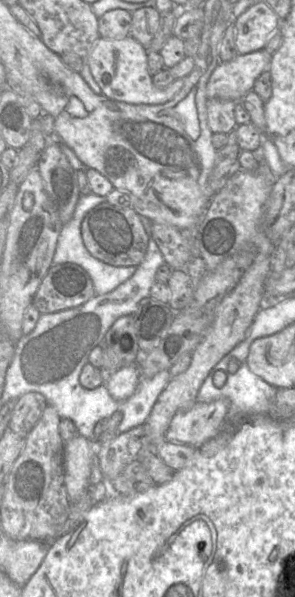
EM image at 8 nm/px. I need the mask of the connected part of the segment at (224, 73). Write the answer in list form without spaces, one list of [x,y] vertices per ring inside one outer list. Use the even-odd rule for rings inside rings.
[[[261,49],[238,53],[232,60],[220,62],[207,82],[207,98],[239,101],[253,90],[255,80],[268,68],[271,56]]]

